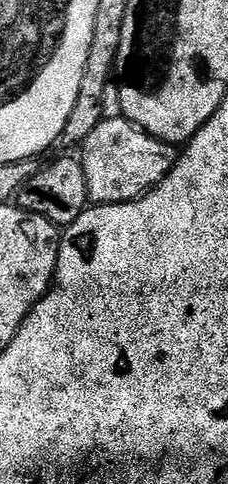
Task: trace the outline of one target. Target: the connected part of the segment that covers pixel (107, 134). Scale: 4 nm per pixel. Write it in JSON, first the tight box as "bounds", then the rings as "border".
{"bounds":[79,116,178,206],"border":[[[124,116],[105,119],[79,147],[79,161],[83,176],[87,178],[90,203],[110,206],[141,197],[146,190],[159,185],[167,172],[171,172],[178,153],[176,145],[146,134]]]}

